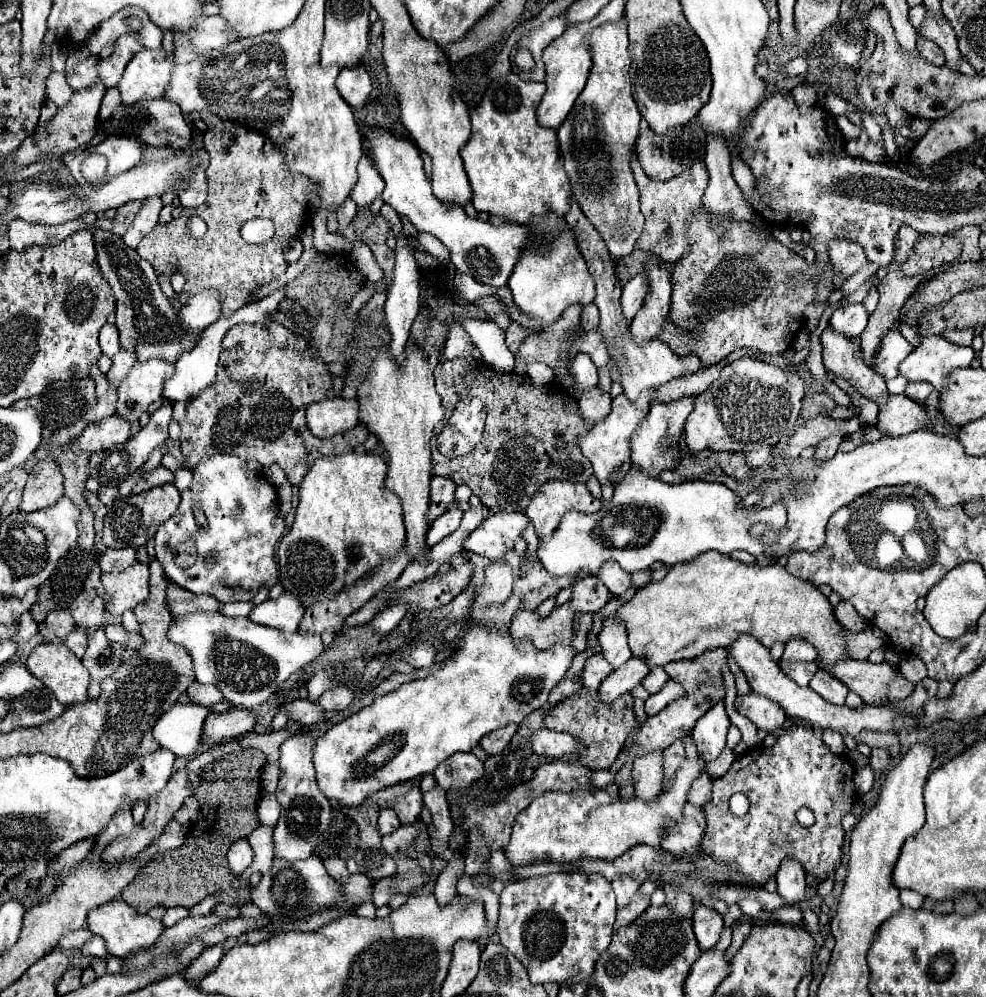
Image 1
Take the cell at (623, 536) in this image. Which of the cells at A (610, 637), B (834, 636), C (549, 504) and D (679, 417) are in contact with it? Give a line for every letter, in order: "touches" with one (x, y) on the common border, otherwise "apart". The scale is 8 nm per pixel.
A: apart
B: touches (699, 554)
C: touches (567, 512)
D: touches (647, 473)

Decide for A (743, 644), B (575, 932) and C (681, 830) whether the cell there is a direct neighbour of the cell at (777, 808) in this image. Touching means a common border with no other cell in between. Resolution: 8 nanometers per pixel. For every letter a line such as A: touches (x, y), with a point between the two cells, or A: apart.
A: touches (805, 724)
B: touches (529, 876)
C: touches (701, 840)

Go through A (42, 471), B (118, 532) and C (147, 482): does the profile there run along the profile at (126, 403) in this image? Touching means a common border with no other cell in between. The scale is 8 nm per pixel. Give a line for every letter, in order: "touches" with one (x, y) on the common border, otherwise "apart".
A: apart
B: apart
C: apart

